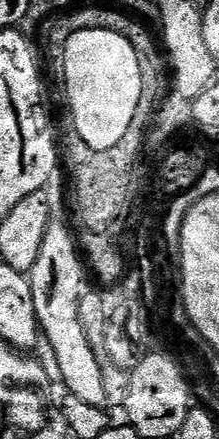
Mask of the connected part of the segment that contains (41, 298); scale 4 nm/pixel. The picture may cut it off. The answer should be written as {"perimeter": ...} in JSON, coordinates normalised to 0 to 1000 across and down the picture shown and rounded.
{"perimeter":[[[233,501],[201,528],[183,583],[164,583],[164,601],[128,620],[146,692],[164,692],[164,720],[201,763],[201,779],[228,786],[228,797],[247,804],[247,825],[265,831],[288,866],[301,868],[297,886],[365,902],[365,911],[402,920],[479,927],[489,911],[475,856],[457,847],[457,829],[429,809],[420,784],[384,756],[384,738],[365,738],[365,674],[384,665],[384,649],[374,651],[384,588],[324,517],[306,508],[301,515],[265,501]]]}

